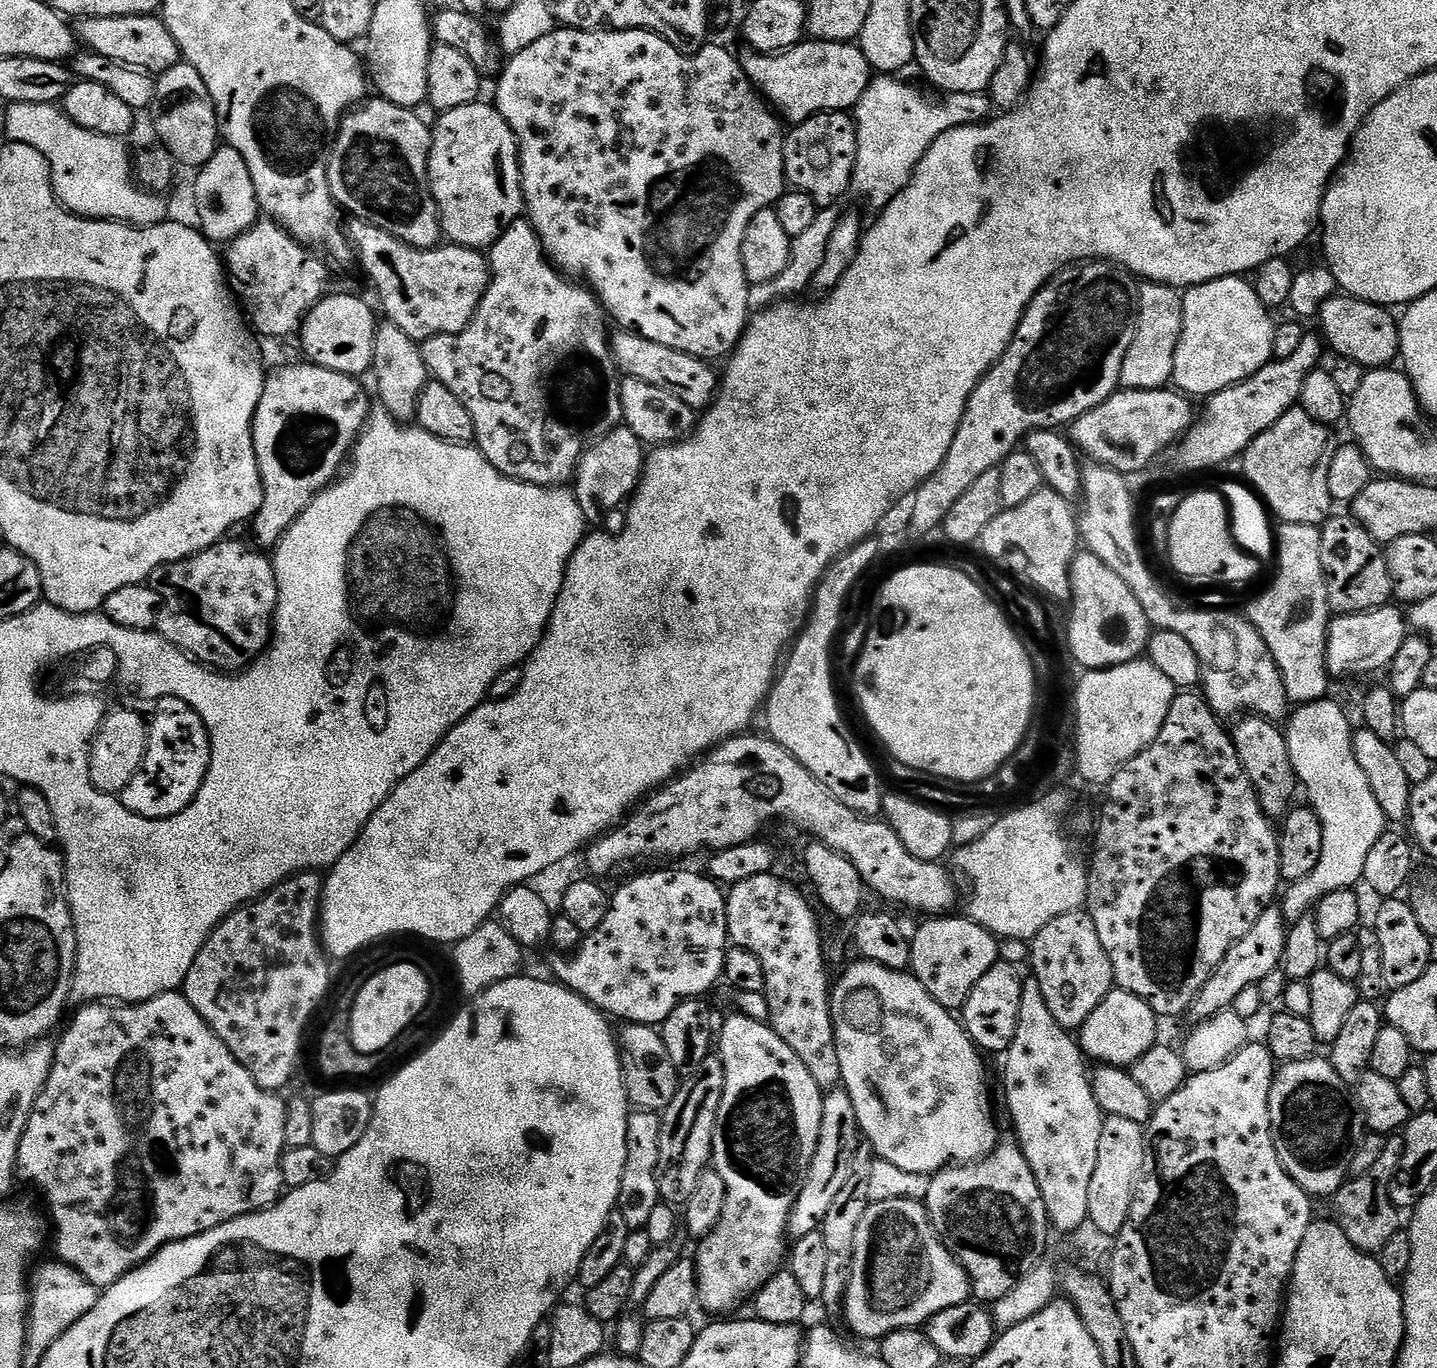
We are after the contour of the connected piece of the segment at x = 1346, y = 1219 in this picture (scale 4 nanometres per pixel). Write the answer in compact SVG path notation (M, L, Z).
M1392 1134L1384 1141L1382 1158L1370 1166L1370 1170L1361 1176L1352 1176L1331 1197L1331 1215L1334 1223L1344 1231L1346 1238L1354 1242L1354 1246L1365 1254L1379 1254L1396 1232L1401 1231L1401 1209L1394 1206L1392 1194L1394 1177L1400 1169L1400 1159L1403 1156L1404 1138L1400 1134Z

